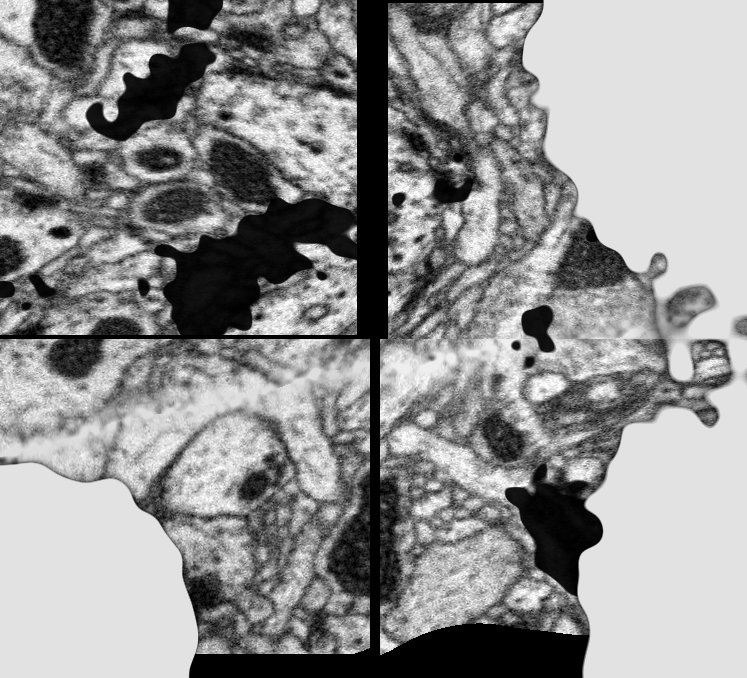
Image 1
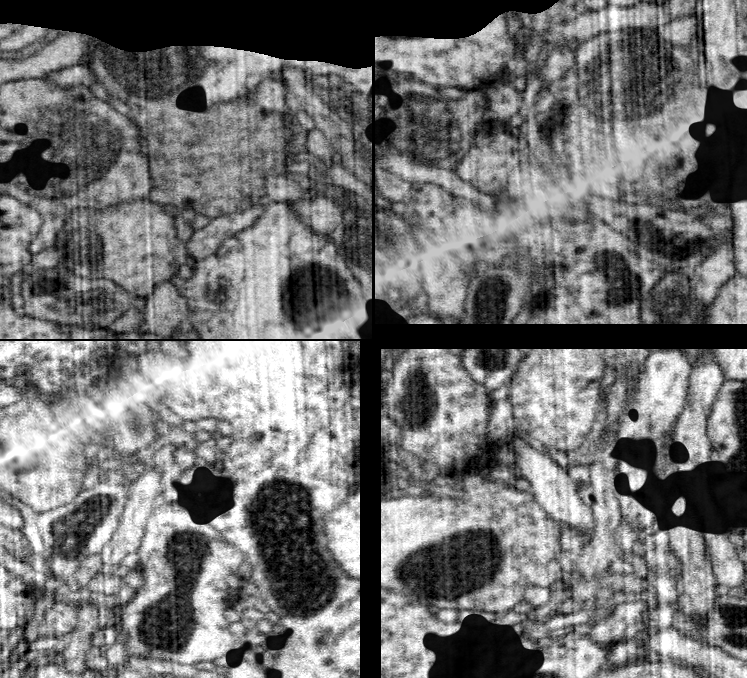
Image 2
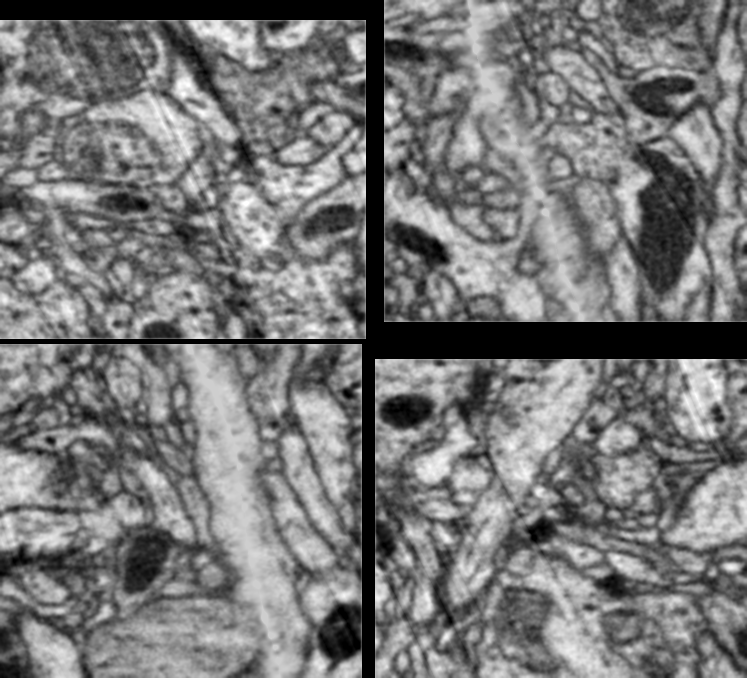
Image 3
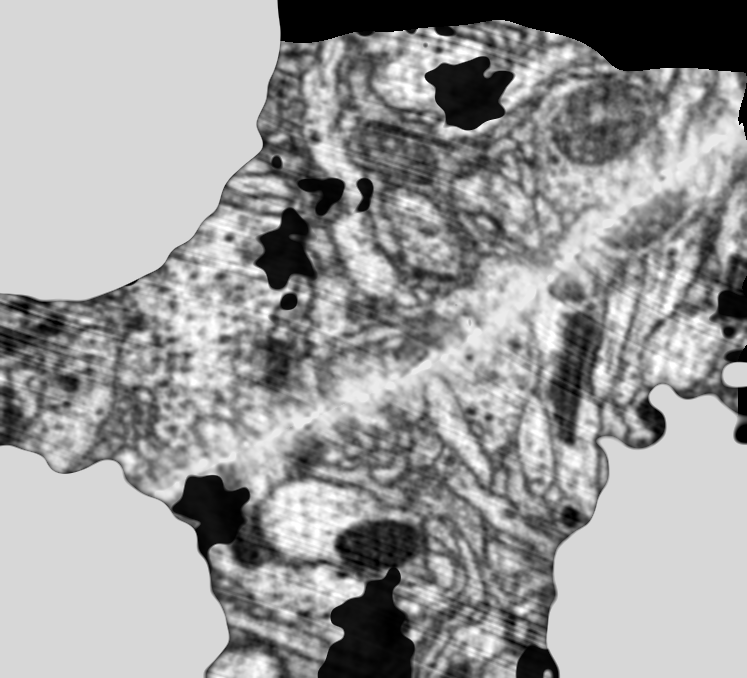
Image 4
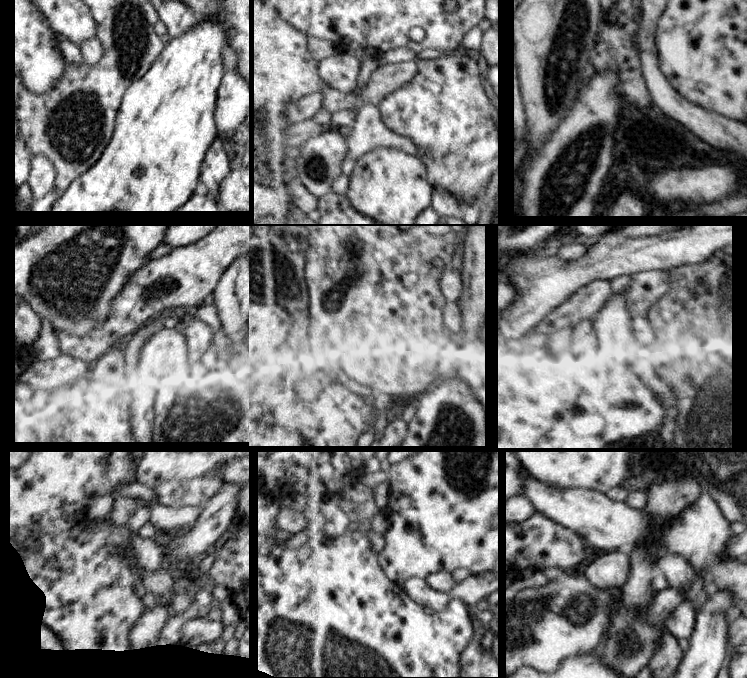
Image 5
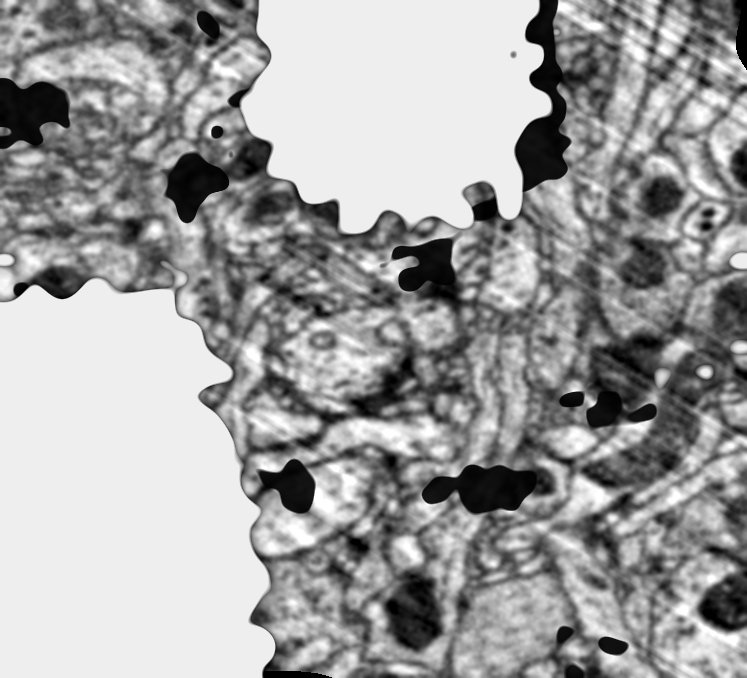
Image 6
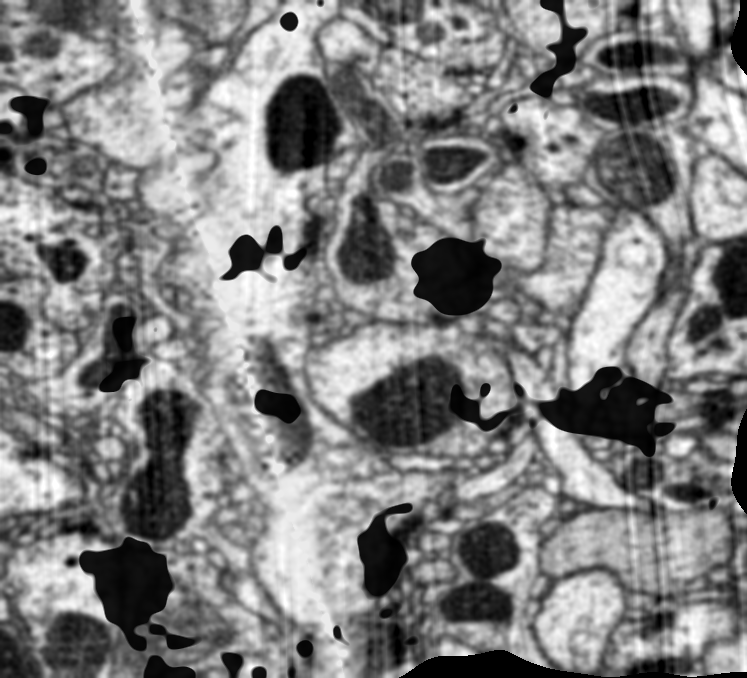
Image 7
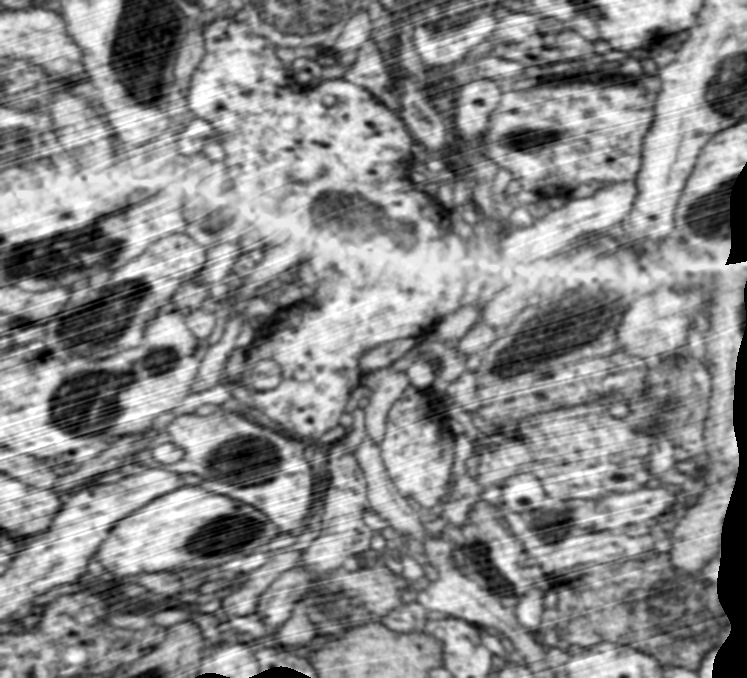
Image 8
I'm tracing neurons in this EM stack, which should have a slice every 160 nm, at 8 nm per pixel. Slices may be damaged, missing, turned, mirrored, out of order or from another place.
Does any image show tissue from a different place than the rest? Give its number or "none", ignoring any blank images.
5

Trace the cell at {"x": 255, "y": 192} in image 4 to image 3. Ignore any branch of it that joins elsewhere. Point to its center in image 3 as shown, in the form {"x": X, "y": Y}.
{"x": 303, "y": 152}

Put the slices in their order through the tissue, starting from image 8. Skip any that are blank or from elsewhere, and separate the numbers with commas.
8, 1, 6, 3, 4, 2, 7

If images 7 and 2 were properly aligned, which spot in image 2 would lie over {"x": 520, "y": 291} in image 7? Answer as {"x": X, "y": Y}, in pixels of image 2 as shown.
{"x": 562, "y": 446}

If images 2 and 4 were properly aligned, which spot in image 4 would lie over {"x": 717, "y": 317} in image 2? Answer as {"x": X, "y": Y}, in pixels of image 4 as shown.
{"x": 643, "y": 366}

